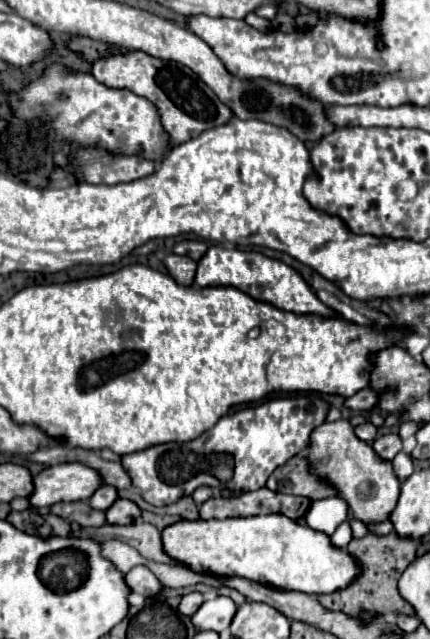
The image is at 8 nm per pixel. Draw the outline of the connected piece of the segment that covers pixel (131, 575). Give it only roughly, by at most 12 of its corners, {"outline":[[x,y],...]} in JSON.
{"outline":[[144,565],[132,567],[124,581],[144,597],[162,591],[156,575]]}

